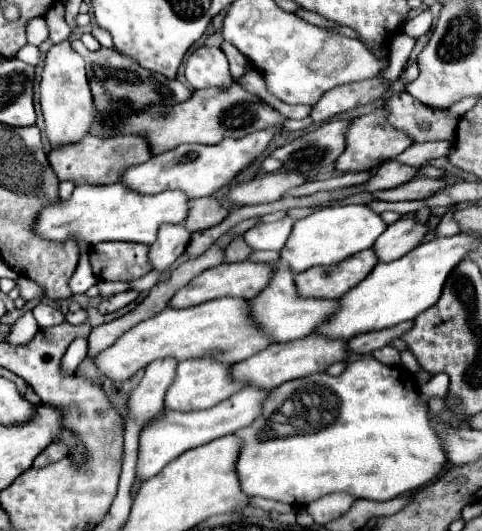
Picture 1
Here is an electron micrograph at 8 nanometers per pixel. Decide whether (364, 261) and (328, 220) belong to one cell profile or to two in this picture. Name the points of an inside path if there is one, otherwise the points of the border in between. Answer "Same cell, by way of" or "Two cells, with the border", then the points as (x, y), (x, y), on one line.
Two cells, with the border (294, 273), (304, 272), (312, 267), (330, 267), (330, 265), (342, 263), (343, 260), (359, 252), (373, 249)

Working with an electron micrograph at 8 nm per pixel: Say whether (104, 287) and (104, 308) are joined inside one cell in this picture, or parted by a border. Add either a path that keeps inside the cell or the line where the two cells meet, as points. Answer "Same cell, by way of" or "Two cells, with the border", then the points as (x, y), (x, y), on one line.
Two cells, with the border (99, 299), (110, 298), (111, 296), (115, 296), (115, 294), (120, 294), (121, 292), (126, 292), (130, 289)

